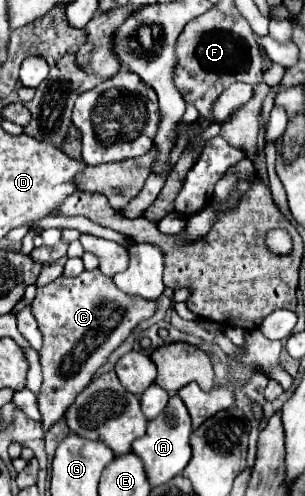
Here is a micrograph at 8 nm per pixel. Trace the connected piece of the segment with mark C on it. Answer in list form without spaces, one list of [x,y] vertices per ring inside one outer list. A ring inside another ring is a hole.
[[[94,268],[84,270],[76,278],[60,276],[38,288],[30,310],[44,340],[40,350],[44,382],[38,394],[38,406],[42,412],[42,426],[48,430],[64,416],[70,402],[90,384],[96,370],[106,364],[108,356],[130,336],[130,332],[142,320],[154,316],[156,302],[124,294],[110,276]]]

